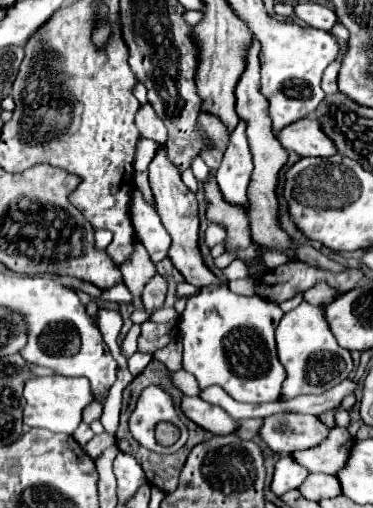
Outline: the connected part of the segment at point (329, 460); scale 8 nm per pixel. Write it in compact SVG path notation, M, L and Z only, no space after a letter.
M334 426L326 442L322 442L322 446L314 446L310 450L302 450L292 456L298 458L298 462L302 462L302 466L306 466L310 472L336 474L340 468L344 468L350 456L352 440L354 438L344 428Z

